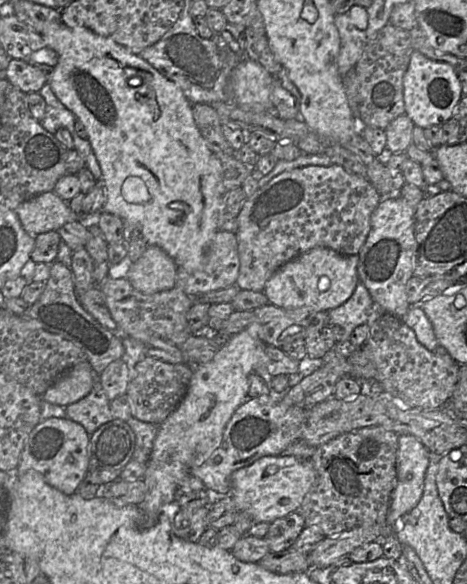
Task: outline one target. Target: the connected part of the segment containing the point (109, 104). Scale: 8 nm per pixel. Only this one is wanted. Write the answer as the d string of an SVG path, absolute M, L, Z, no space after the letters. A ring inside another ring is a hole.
M60 22L54 25L47 25L47 28L39 34L41 34L45 43L58 54L58 63L48 77L48 84L50 84L52 91L62 104L72 111L76 119L79 119L85 126L88 133L88 140L102 171L102 182L100 184L105 188L106 201L101 210L97 213L111 213L120 217L122 221L128 221L130 224L138 226L146 243L162 248L174 260L177 268L184 269L187 272L193 272L200 268L206 248L213 239L215 233L219 230L217 224L218 213L221 209L223 196L227 191L222 182L221 162L217 155L206 145L206 141L196 125L193 116L193 104L187 99L176 83L166 78L149 62L142 59L140 55L130 52L127 48L116 43L114 40L101 36L86 27L77 26L70 28L63 22ZM128 176L138 176L145 182L150 193L149 201L143 203L131 203L124 198L122 194L122 185Z

